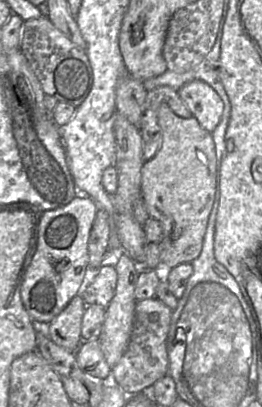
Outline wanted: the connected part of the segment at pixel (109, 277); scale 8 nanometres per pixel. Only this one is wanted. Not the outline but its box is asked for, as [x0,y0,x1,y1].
[81,264,117,308]

